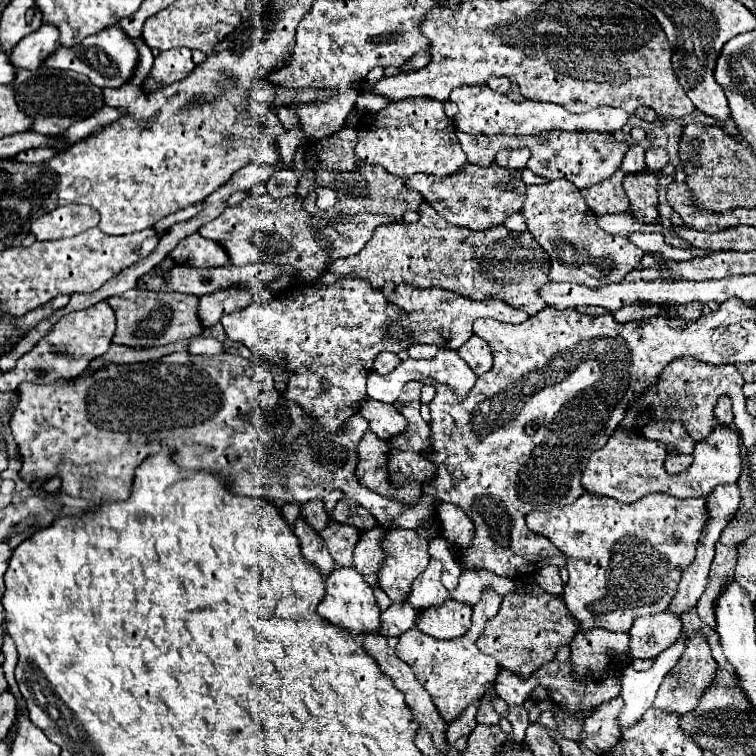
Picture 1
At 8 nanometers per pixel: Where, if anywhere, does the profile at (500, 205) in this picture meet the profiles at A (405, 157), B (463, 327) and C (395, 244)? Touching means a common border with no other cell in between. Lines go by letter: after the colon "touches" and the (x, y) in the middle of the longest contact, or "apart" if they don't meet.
A: touches (434, 174)
B: apart
C: touches (458, 225)

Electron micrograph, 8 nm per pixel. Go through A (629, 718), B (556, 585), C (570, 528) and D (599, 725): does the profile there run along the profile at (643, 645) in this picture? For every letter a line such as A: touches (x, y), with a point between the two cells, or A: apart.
A: touches (668, 647)
B: apart
C: touches (646, 615)
D: apart

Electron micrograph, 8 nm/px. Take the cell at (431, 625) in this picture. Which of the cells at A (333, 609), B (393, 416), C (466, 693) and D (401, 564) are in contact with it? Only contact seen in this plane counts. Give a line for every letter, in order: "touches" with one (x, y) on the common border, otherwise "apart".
A: apart
B: apart
C: touches (447, 639)
D: apart

